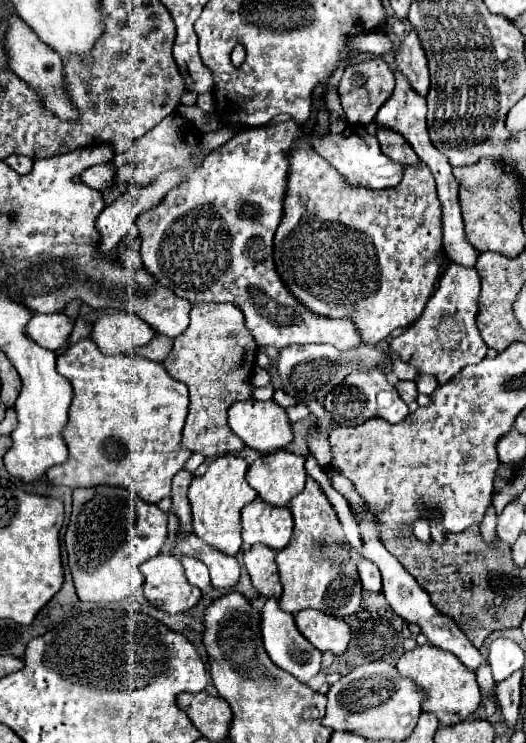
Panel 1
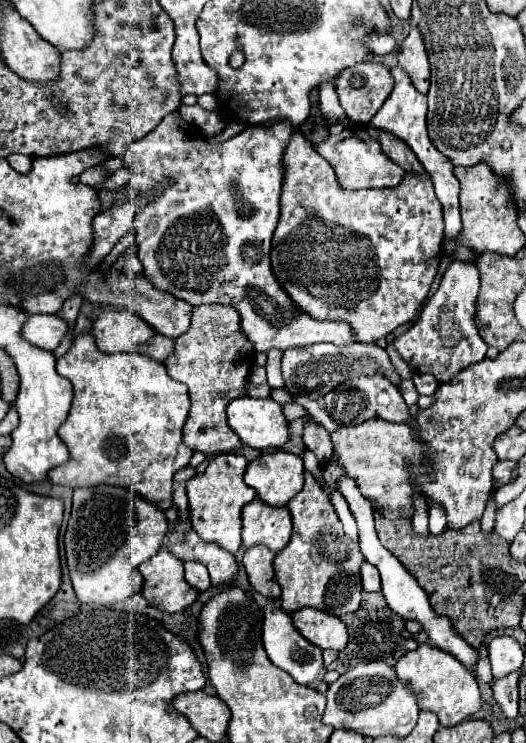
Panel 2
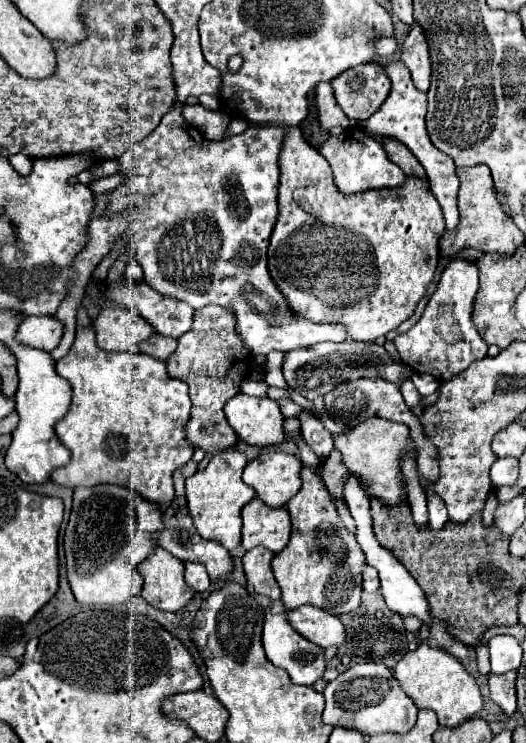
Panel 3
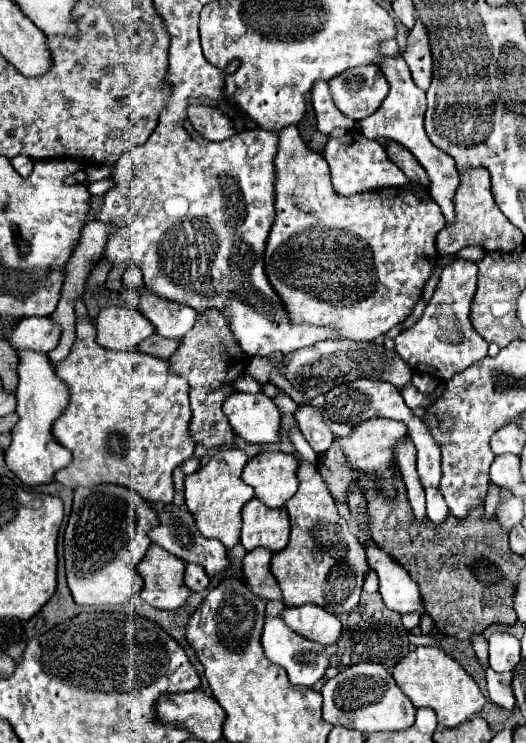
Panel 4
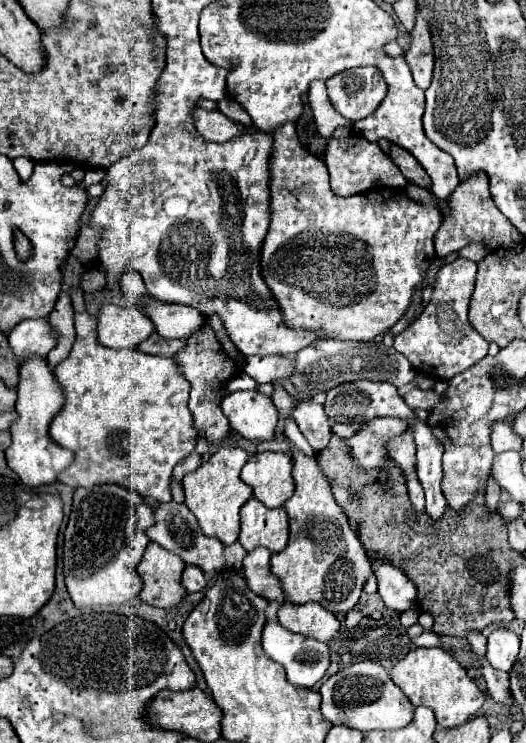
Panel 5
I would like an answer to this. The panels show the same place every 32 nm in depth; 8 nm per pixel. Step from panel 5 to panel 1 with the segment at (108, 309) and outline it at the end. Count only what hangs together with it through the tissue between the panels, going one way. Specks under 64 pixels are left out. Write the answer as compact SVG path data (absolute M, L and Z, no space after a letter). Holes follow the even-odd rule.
M132 312L104 314L92 328L92 338L104 354L132 354L134 348L148 344L154 330Z

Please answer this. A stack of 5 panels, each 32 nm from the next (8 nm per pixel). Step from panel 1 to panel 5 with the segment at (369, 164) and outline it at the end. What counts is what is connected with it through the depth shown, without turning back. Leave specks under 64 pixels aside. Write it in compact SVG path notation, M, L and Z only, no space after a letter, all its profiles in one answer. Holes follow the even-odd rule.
M350 134L348 138L340 140L330 140L326 148L326 158L324 158L328 172L336 174L336 194L338 196L352 196L366 192L374 186L374 182L380 182L380 186L392 186L392 188L402 188L408 184L408 180L400 174L398 166L380 150L376 142L368 142L360 134Z

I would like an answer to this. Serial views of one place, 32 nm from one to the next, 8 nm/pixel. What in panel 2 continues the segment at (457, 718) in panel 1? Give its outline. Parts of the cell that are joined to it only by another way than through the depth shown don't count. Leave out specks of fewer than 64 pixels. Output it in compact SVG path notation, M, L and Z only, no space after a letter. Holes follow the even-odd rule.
M420 644L416 650L406 652L394 668L398 678L416 696L420 710L432 710L438 716L440 726L456 726L482 708L482 696L474 674L470 674L450 652L430 644Z

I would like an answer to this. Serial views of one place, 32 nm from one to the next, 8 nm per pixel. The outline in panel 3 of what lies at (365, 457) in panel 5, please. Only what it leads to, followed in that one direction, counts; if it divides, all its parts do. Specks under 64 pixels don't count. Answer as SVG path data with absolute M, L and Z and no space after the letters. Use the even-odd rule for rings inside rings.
M370 418L350 428L348 434L334 436L334 446L342 452L348 470L364 484L364 492L380 498L384 504L400 504L406 498L406 486L400 472L400 452L412 448L408 427L384 418Z

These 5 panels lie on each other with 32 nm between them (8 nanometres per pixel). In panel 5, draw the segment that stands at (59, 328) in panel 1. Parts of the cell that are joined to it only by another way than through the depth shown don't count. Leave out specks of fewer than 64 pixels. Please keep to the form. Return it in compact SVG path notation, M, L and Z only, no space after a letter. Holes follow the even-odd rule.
M22 320L10 334L8 342L12 348L12 354L16 356L18 364L24 364L30 356L46 358L48 352L56 346L54 332L48 324L48 320Z

